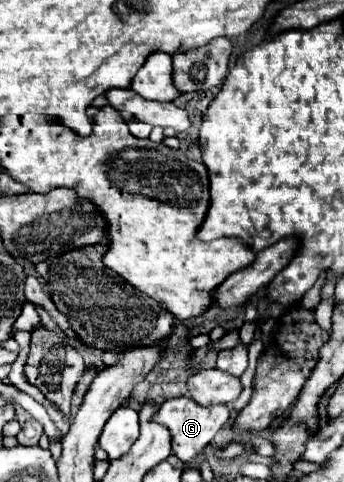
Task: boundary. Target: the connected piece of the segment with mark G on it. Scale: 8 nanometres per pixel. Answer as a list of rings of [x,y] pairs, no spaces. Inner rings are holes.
[[[175,397],[175,399],[167,399],[157,413],[153,413],[151,421],[159,423],[163,427],[169,429],[171,433],[171,447],[173,447],[173,455],[177,455],[183,463],[191,465],[195,463],[195,459],[203,453],[205,445],[211,443],[211,439],[215,437],[215,433],[227,423],[231,411],[227,405],[213,405],[213,407],[201,407],[195,401],[191,401],[189,397]]]

